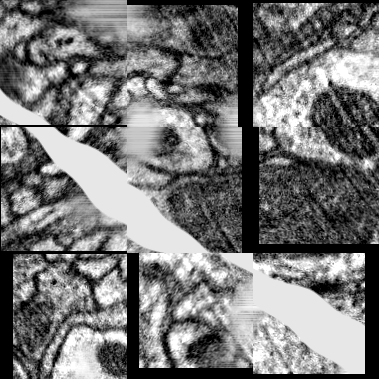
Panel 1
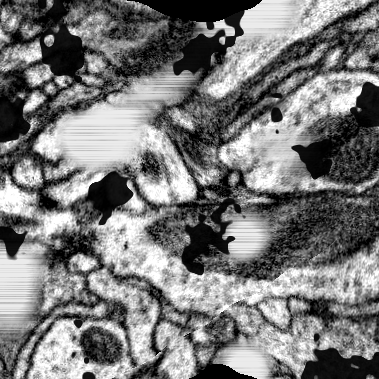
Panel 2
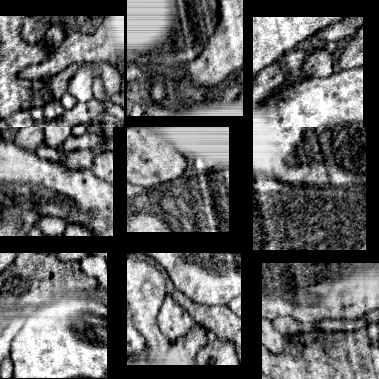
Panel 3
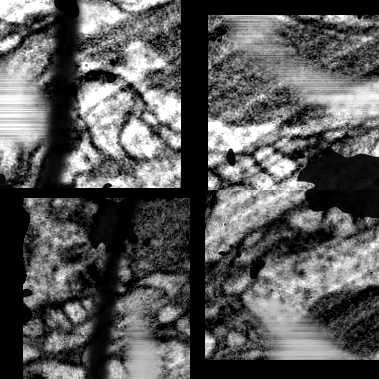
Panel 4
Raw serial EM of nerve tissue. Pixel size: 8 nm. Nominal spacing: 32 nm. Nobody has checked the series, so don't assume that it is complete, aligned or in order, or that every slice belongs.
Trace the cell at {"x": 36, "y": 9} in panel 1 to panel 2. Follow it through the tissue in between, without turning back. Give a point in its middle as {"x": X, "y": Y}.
{"x": 30, "y": 30}

